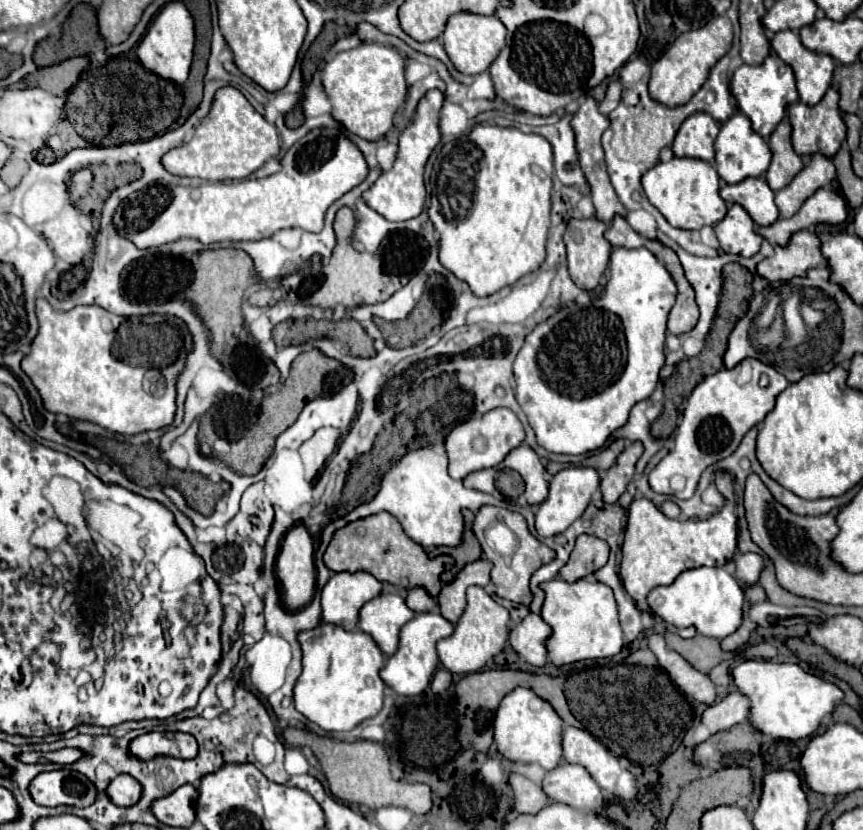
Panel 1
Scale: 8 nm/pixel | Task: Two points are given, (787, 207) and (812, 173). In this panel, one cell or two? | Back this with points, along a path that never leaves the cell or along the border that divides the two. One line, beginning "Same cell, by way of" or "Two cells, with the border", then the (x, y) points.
Same cell, by way of (804, 192)

